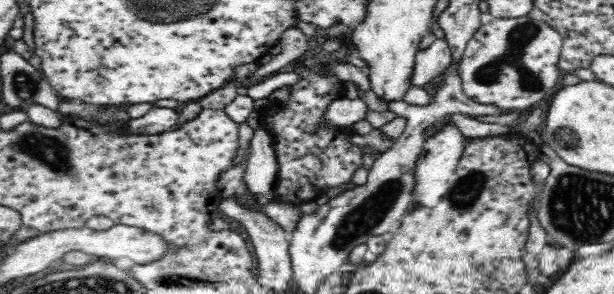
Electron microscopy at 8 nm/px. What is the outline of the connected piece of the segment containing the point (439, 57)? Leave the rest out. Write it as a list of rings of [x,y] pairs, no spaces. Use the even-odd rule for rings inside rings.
[[[436,38],[429,48],[416,53],[415,67],[411,76],[412,85],[420,87],[438,78],[452,62],[450,45],[445,38]]]

